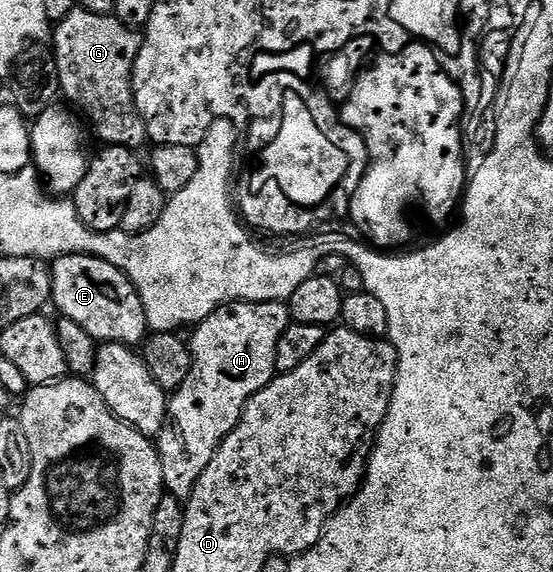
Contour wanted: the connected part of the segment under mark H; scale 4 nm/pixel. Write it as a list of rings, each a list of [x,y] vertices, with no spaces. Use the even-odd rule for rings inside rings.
[[[227,302],[215,314],[209,314],[193,327],[194,335],[188,338],[192,372],[188,372],[188,380],[184,380],[184,384],[169,395],[166,425],[156,439],[164,487],[173,497],[179,500],[190,497],[204,468],[212,464],[212,456],[216,456],[220,444],[237,428],[248,400],[274,381],[276,344],[280,344],[280,336],[291,325],[290,308],[286,302]]]

